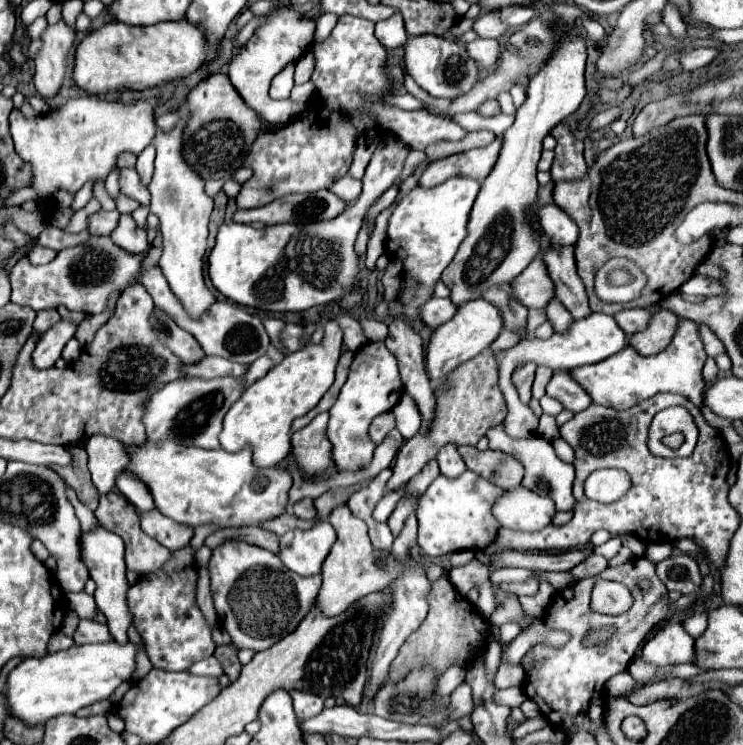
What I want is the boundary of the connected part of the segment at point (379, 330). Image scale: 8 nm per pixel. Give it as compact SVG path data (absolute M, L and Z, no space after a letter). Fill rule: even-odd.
M361 317L359 319L363 329L365 329L365 335L369 341L383 341L387 337L387 325L383 321L375 321L375 319L365 319Z

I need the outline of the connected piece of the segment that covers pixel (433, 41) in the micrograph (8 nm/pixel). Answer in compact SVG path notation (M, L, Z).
M437 35L411 37L405 45L405 67L419 87L433 97L457 99L479 81L479 65L469 57L467 49Z

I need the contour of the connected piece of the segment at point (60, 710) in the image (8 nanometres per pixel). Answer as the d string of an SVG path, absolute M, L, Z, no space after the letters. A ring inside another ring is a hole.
M133 641L117 643L89 643L73 645L65 651L45 655L41 659L23 659L11 673L5 685L9 713L23 719L29 727L47 723L57 715L73 715L81 707L109 699L111 693L123 683L131 681L135 673L135 655L139 645Z

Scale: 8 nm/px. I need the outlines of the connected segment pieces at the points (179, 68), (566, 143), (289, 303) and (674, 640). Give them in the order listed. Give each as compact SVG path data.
M181 19L155 25L127 25L109 23L85 35L75 53L73 81L89 93L107 93L121 89L147 89L167 81L183 79L199 69L203 63L213 61L221 51L221 41L205 41L199 25Z
M559 123L551 129L551 135L557 141L555 147L555 161L551 165L553 181L569 179L569 177L583 177L585 175L585 159L583 159L583 141L575 139L571 129L565 123Z
M385 137L363 177L363 193L357 203L339 217L313 225L271 225L253 229L243 223L223 223L215 247L209 253L209 277L213 287L227 299L263 311L307 311L337 299L345 287L355 291L359 285L359 259L353 243L361 229L367 209L401 175L409 147L399 137Z
M669 621L649 641L645 641L641 655L653 665L693 663L693 639L683 623Z

